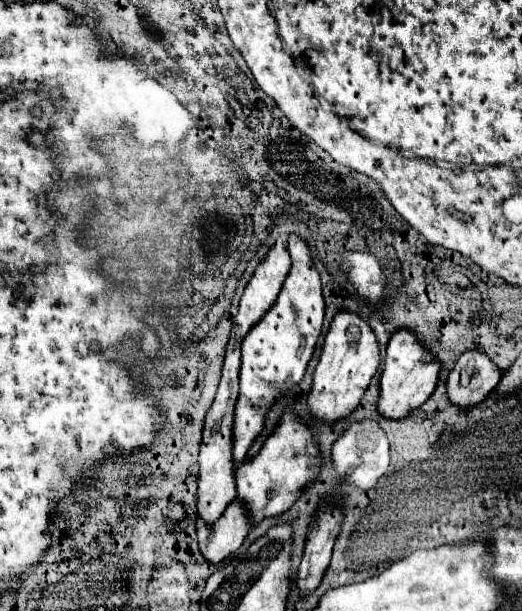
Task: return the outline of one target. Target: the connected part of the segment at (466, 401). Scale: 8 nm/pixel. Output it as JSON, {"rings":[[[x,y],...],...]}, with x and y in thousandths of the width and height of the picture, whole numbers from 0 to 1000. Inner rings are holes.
{"rings":[[[895,574],[879,584],[872,604],[852,624],[856,650],[872,666],[883,666],[883,673],[891,673],[891,666],[910,666],[929,656],[937,643],[952,633],[956,617],[960,607],[933,581],[925,581],[921,574]],[[887,601],[910,601],[906,614],[891,624],[883,624]]]}

